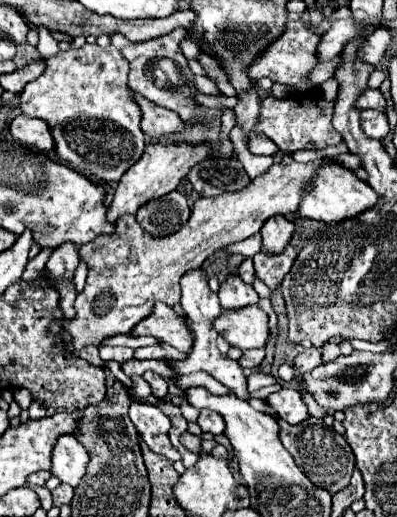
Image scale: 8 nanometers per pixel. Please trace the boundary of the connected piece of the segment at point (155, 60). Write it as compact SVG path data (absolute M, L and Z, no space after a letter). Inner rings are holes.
M175 29L173 33L151 39L145 43L131 43L123 35L111 35L111 45L115 45L123 57L129 61L131 71L129 71L129 87L143 95L145 99L153 101L157 107L171 109L175 111L187 125L197 125L197 107L199 103L195 101L195 95L199 93L195 87L195 75L187 65L185 55L179 49L179 43L185 39L183 29Z

